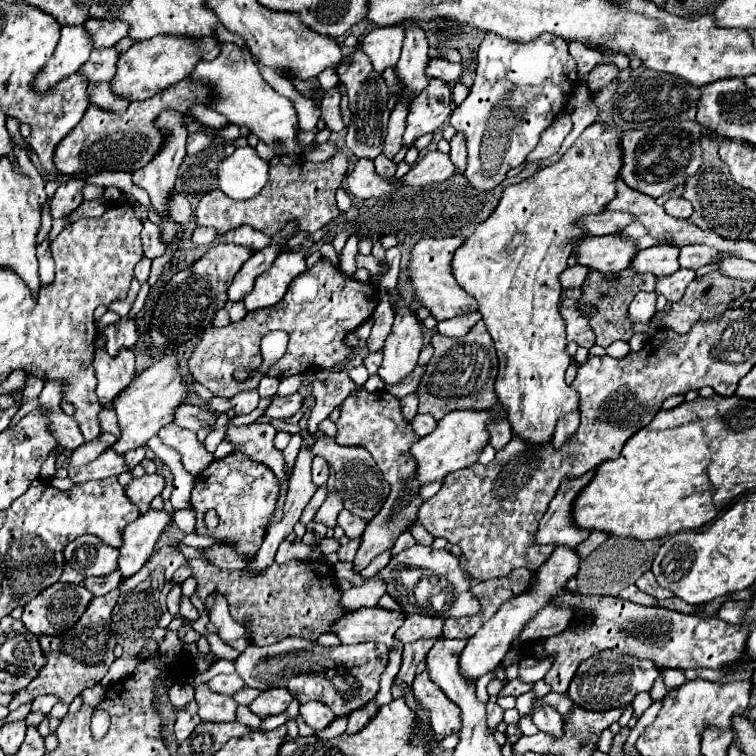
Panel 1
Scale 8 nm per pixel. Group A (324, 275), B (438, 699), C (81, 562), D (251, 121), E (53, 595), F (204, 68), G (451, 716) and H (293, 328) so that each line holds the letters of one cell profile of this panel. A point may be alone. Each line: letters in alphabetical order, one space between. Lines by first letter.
A H
B G
C
D F
E

